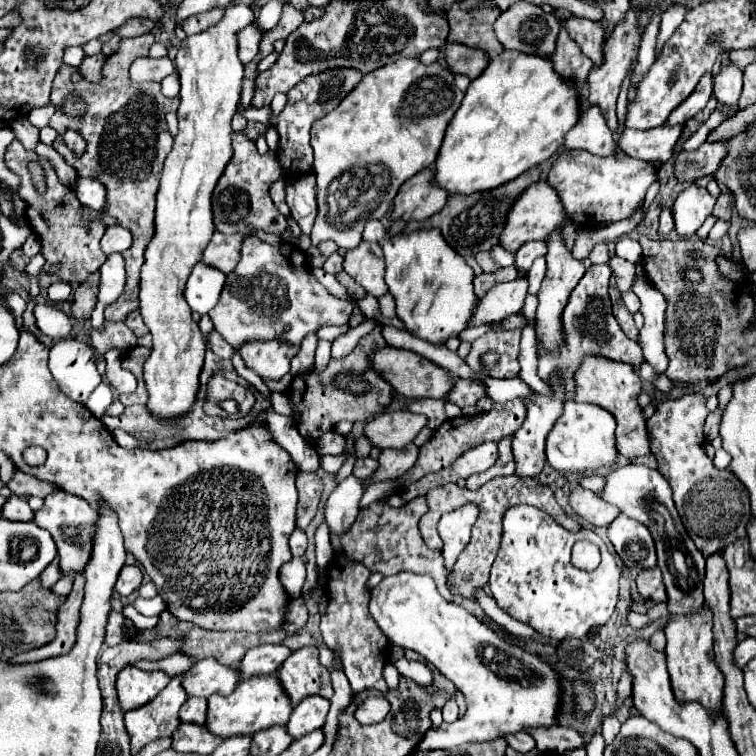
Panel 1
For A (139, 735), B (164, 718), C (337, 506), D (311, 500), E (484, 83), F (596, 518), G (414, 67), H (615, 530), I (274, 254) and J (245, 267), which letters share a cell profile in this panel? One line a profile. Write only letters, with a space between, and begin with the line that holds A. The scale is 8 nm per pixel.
A B
C
D
E
F
G
H
I J

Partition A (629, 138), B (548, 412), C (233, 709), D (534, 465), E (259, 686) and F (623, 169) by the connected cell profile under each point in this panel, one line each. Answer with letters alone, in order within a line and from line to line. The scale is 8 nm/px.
A
B D
C E
F

